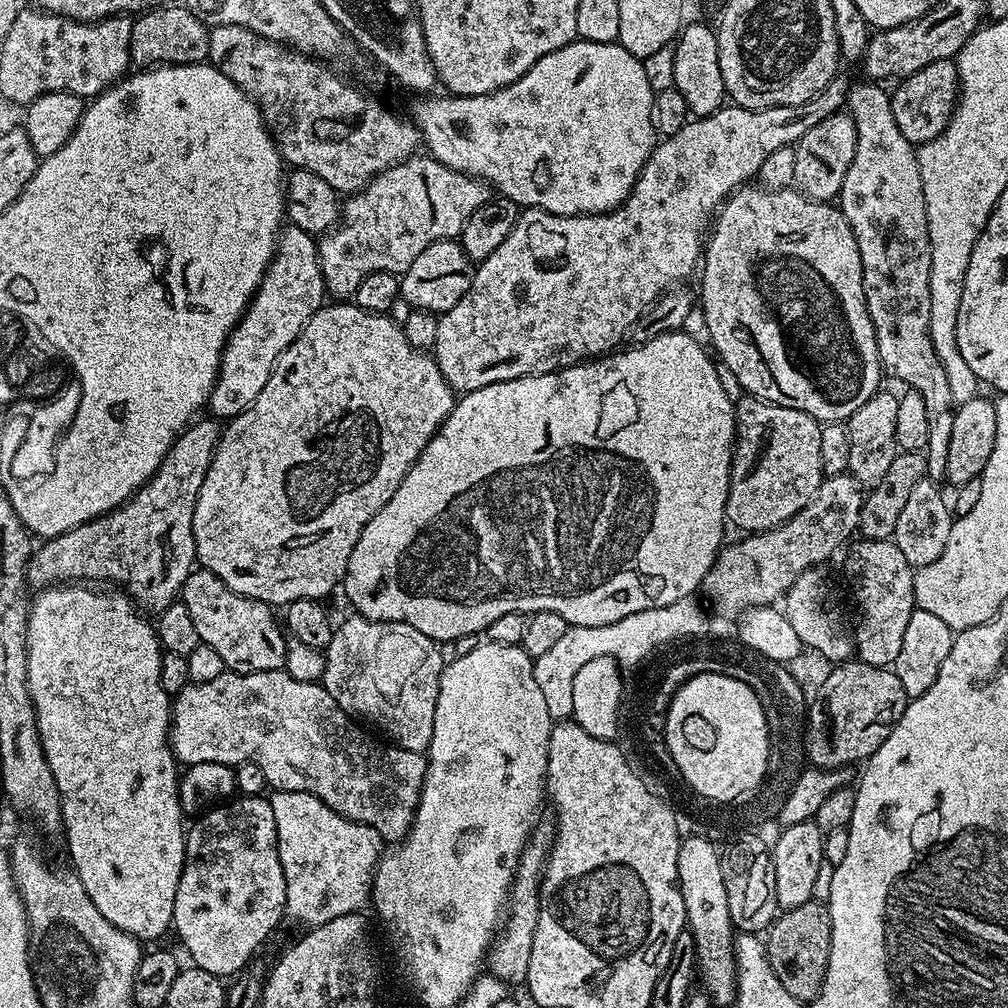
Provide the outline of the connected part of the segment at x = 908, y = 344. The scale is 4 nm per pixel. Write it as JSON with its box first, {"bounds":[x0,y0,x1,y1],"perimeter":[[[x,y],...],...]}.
{"bounds":[838,83,958,482],"perimeter":[[[853,83],[848,89],[846,108],[854,122],[856,145],[850,170],[846,170],[846,178],[842,182],[838,207],[854,234],[854,242],[858,242],[858,254],[862,258],[864,271],[864,297],[868,303],[870,322],[874,326],[880,367],[887,375],[889,372],[894,379],[908,384],[904,386],[917,392],[926,405],[926,423],[929,424],[930,431],[923,454],[928,476],[940,482],[946,477],[946,458],[950,458],[950,434],[954,430],[954,414],[958,406],[950,395],[946,370],[942,370],[942,362],[938,362],[938,356],[934,354],[934,344],[930,336],[932,247],[928,233],[926,198],[922,190],[922,174],[916,161],[917,149],[909,140],[902,138],[902,130],[898,130],[898,122],[894,122],[891,95],[887,91],[883,92],[879,83],[863,83]]]}

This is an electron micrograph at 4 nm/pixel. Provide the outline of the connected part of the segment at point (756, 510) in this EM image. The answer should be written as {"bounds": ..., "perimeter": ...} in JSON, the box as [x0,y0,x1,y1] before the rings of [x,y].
{"bounds":[724,395,825,534],"perimeter":[[[741,395],[736,405],[736,442],[732,449],[732,473],[724,511],[727,523],[741,528],[741,533],[755,534],[777,528],[782,522],[794,518],[814,498],[820,489],[820,481],[825,479],[822,470],[822,427],[821,421],[797,408],[787,408],[781,404],[770,404],[767,400],[757,400],[755,396]]]}

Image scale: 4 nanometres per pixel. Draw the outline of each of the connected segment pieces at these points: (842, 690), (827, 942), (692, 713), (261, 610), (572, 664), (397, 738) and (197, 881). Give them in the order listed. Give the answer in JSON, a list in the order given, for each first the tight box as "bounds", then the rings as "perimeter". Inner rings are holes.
[{"bounds":[804,658,910,769],"perimeter":[[[854,658],[837,663],[830,669],[821,677],[823,680],[809,703],[808,723],[804,733],[807,761],[813,767],[823,769],[847,767],[858,760],[865,761],[876,753],[878,746],[886,740],[898,718],[905,712],[910,699],[896,672],[889,667]]]},{"bounds":[766,899,832,1002],"perimeter":[[[810,899],[802,906],[781,911],[772,921],[771,928],[767,929],[766,947],[768,961],[774,974],[778,974],[778,982],[782,982],[782,986],[786,986],[786,990],[790,990],[790,994],[794,994],[796,1000],[801,1002],[813,1000],[820,992],[832,949],[832,919],[828,913],[827,903]]]},{"bounds":[662,673,762,798],"perimeter":[[[700,673],[690,678],[674,694],[664,715],[662,738],[667,755],[680,760],[682,774],[686,775],[700,792],[720,792],[720,798],[728,798],[728,792],[744,792],[744,784],[752,782],[752,776],[760,776],[762,764],[761,702],[755,691],[738,678],[724,673]]]},{"bounds":[178,566,288,673],"perimeter":[[[203,566],[197,567],[186,578],[186,582],[180,587],[178,599],[186,606],[186,610],[190,610],[190,619],[198,630],[200,643],[210,646],[222,657],[225,669],[243,673],[274,672],[283,669],[288,640],[281,621],[272,613],[275,611],[269,605],[230,590],[230,586],[226,586],[226,582],[218,578],[218,574],[214,574],[209,568]]]},{"bounds":[532,612,650,722],"perimeter":[[[644,612],[630,615],[613,624],[606,626],[569,626],[566,634],[546,654],[535,657],[532,669],[534,682],[538,682],[538,690],[542,690],[542,698],[546,698],[546,710],[550,710],[550,718],[554,722],[567,720],[572,715],[573,699],[571,686],[574,685],[574,676],[586,662],[602,655],[624,654],[624,640],[628,640],[630,633],[638,636],[646,630],[646,622],[650,616]]]},{"bounds":[322,614,446,753],"perimeter":[[[348,614],[341,624],[339,621],[333,627],[328,647],[323,649],[322,683],[330,698],[334,698],[336,705],[348,716],[365,725],[373,724],[377,733],[385,732],[380,734],[398,748],[427,753],[430,738],[434,738],[434,706],[438,706],[438,686],[446,663],[445,657],[440,657],[436,648],[439,648],[437,641],[422,634],[422,630],[414,630],[414,626],[406,626],[402,622],[378,622]]]},{"bounds":[172,794,286,978],"perimeter":[[[243,794],[237,795],[235,798],[229,799],[227,802],[221,803],[219,806],[212,806],[207,809],[199,817],[200,820],[196,825],[189,827],[186,832],[186,839],[184,841],[184,869],[182,870],[182,874],[180,875],[180,881],[178,882],[178,894],[174,894],[174,914],[172,915],[172,928],[174,932],[177,932],[180,935],[180,940],[184,943],[184,948],[188,951],[188,956],[193,965],[197,968],[201,968],[202,970],[206,970],[210,974],[214,974],[215,976],[219,976],[221,978],[229,978],[228,976],[235,977],[237,974],[235,972],[240,972],[244,967],[248,964],[248,959],[251,958],[252,955],[255,954],[256,951],[260,948],[260,943],[263,942],[264,939],[267,938],[268,935],[271,934],[272,931],[275,930],[276,927],[280,924],[280,919],[283,921],[285,919],[286,913],[284,911],[284,907],[286,906],[286,874],[282,870],[282,862],[278,858],[278,826],[274,826],[274,810],[270,806],[270,802],[263,795],[259,796],[245,796]]]}]

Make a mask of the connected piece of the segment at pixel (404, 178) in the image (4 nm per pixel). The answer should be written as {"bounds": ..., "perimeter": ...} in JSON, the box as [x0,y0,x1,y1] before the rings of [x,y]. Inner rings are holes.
{"bounds":[319,154,490,298],"perimeter":[[[427,154],[409,156],[401,164],[390,166],[378,174],[360,192],[349,195],[342,204],[342,219],[331,232],[319,241],[320,265],[324,275],[324,287],[332,298],[352,298],[358,290],[358,282],[366,274],[394,272],[402,274],[430,246],[439,240],[459,237],[462,226],[478,206],[490,198],[489,185],[475,176],[467,176],[445,164],[439,164]]]}

